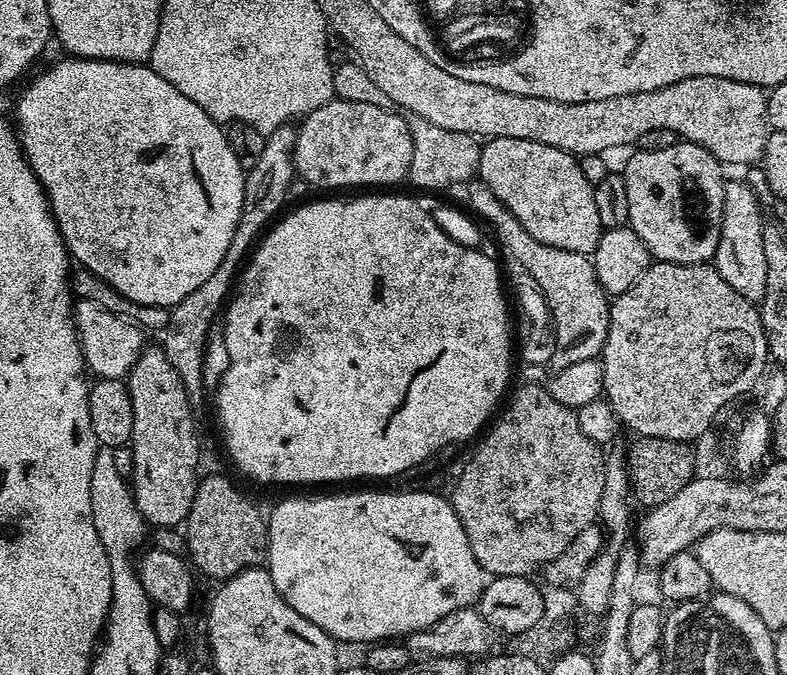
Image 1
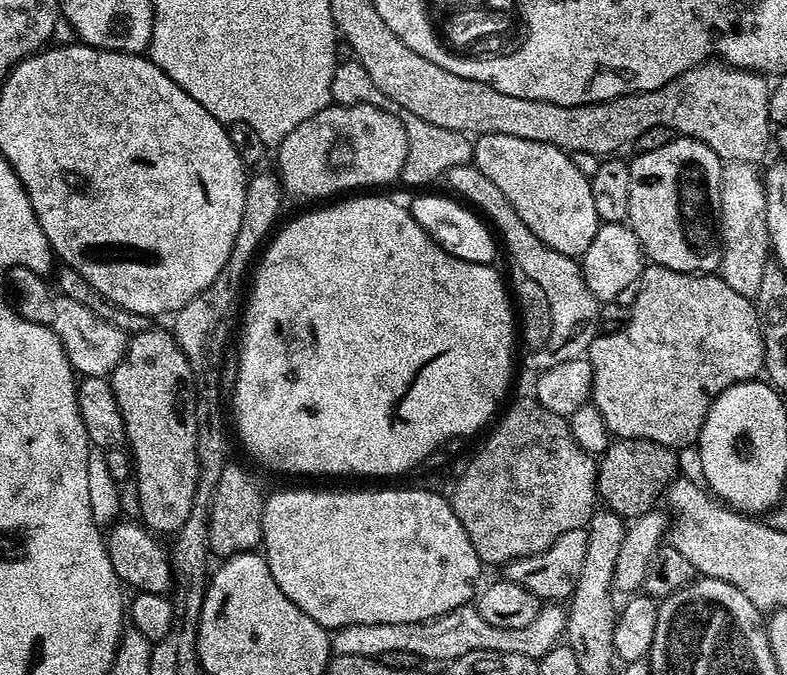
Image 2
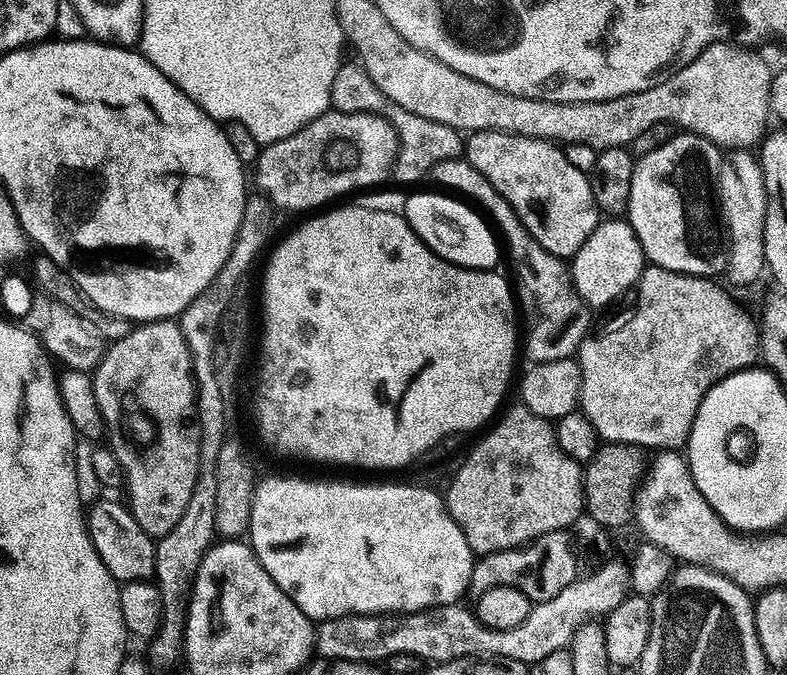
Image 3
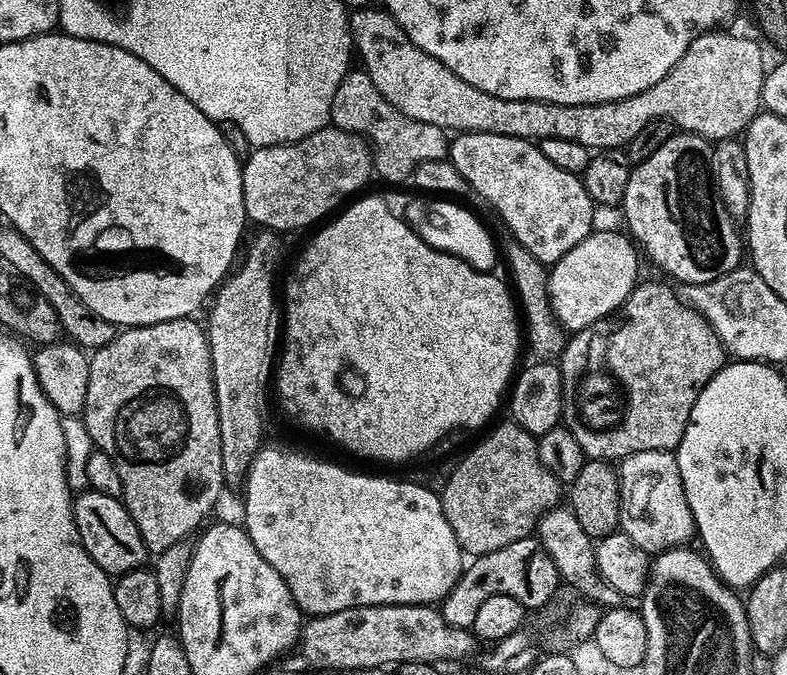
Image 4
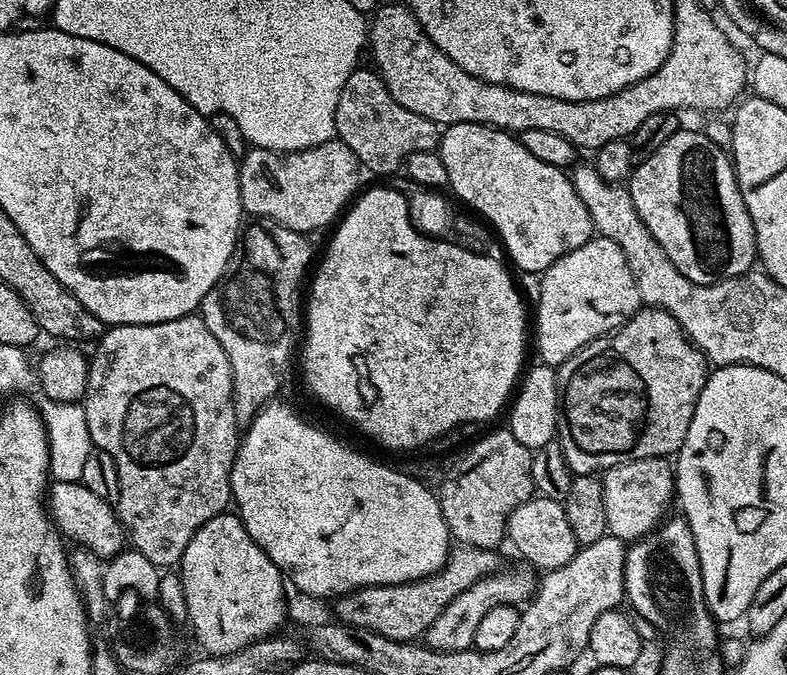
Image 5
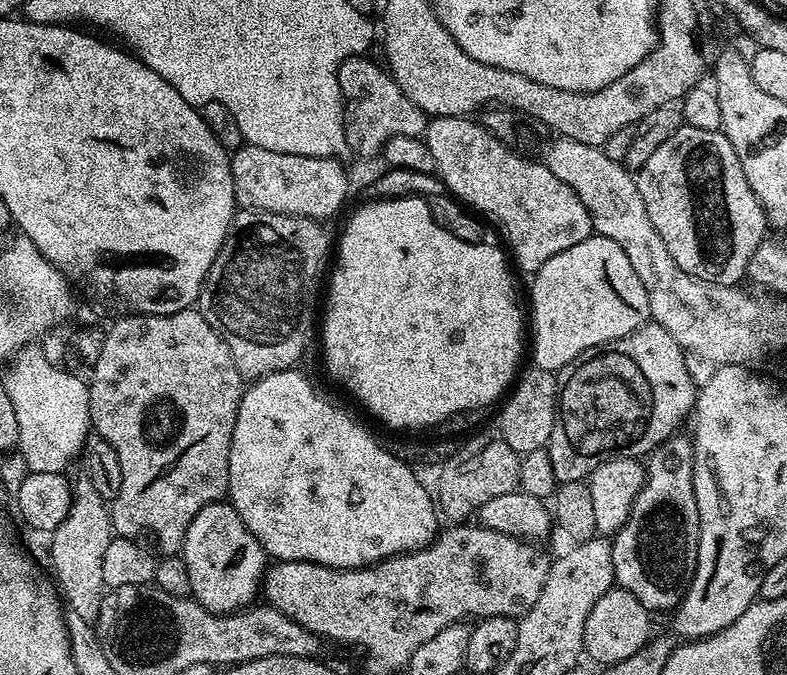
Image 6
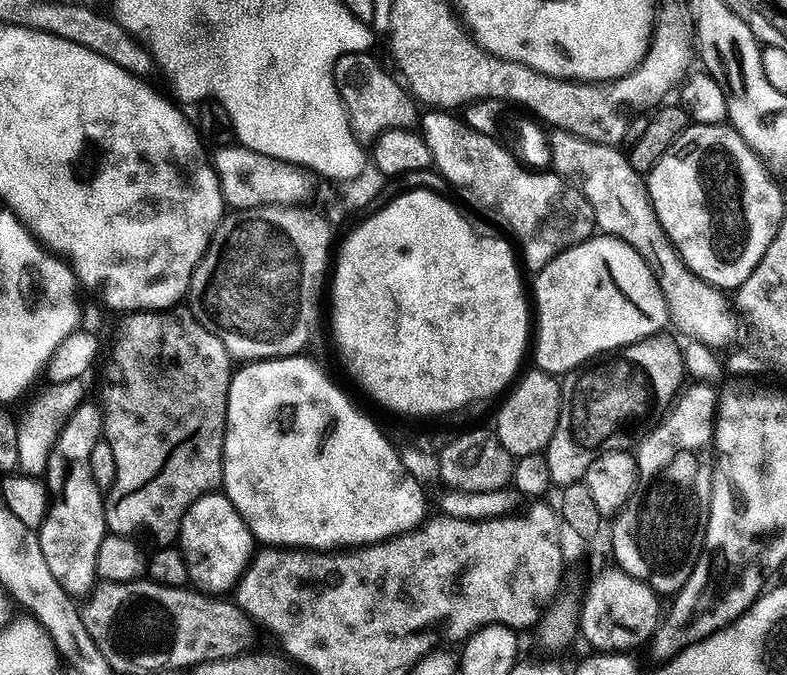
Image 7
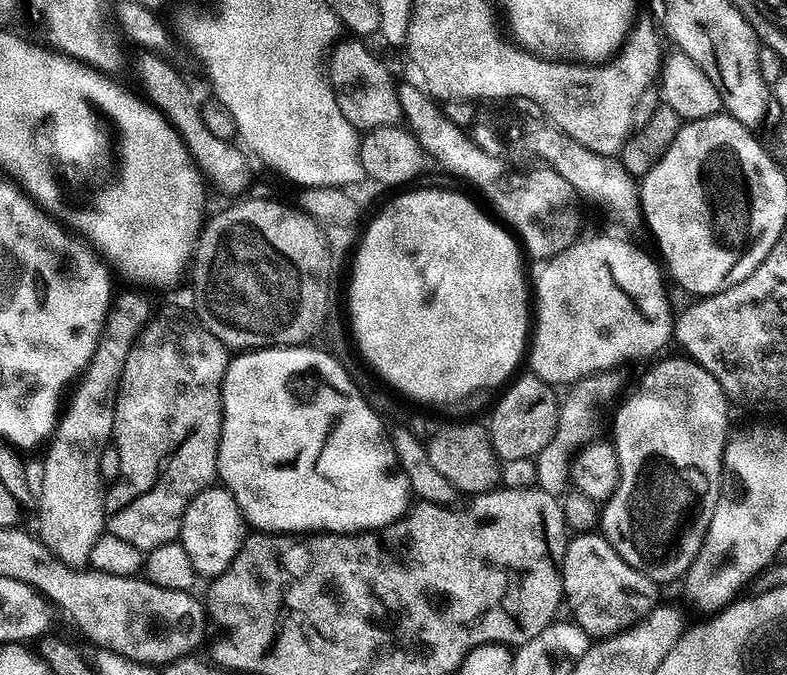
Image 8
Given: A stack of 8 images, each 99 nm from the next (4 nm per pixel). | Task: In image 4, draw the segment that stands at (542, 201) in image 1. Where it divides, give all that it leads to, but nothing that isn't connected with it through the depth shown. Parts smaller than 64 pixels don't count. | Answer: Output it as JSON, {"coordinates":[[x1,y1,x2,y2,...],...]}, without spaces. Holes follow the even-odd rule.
{"coordinates":[[462,132,451,141,450,159,465,178,469,189,473,193,476,191,504,219,505,226,512,231,511,239,530,250,530,254,534,254,545,266,558,263,567,252,574,250,574,246,578,246,578,242,593,232,594,203,583,179,575,172,554,166,554,162,550,162,550,158,546,158,533,141,493,132]]}

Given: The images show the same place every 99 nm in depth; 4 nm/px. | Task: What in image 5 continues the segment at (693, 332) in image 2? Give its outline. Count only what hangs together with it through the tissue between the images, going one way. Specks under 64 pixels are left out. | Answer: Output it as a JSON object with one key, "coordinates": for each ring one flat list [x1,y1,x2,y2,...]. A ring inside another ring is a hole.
{"coordinates":[[641,307,615,332,591,340,558,368,558,452,567,462,568,471,576,476,595,477,638,458,675,457,682,442,686,442,694,406,698,406,698,398,709,375,710,364,704,353,689,340,677,320,661,308]]}

